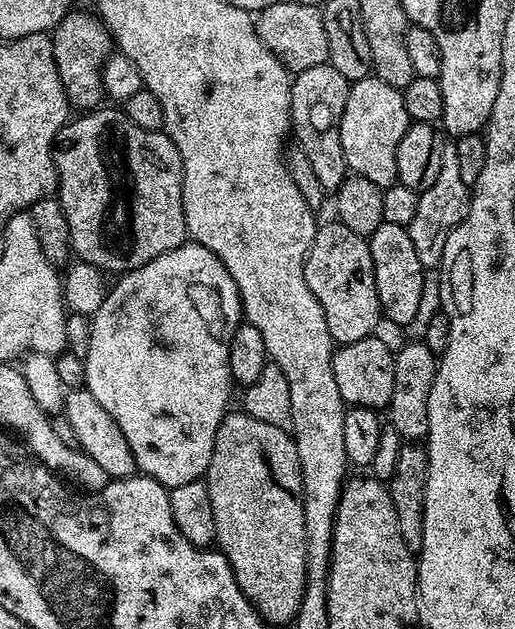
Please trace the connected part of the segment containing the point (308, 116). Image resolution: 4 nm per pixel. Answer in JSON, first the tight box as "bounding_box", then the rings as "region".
{"bounding_box":[292,63,350,191],"region":[[[327,63],[310,67],[292,77],[292,128],[298,147],[306,151],[310,167],[318,174],[318,183],[326,191],[335,191],[349,176],[350,170],[340,142],[340,116],[346,107],[350,82]]]}

